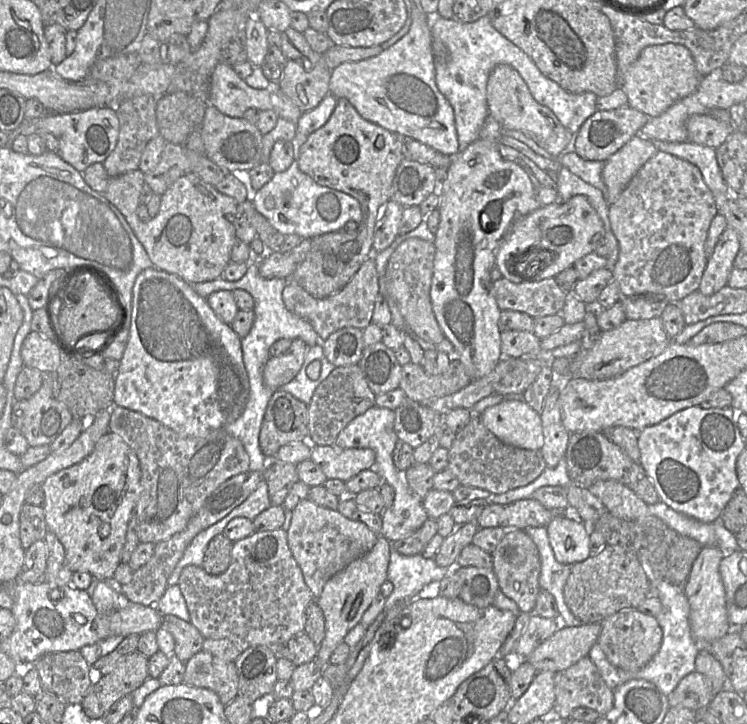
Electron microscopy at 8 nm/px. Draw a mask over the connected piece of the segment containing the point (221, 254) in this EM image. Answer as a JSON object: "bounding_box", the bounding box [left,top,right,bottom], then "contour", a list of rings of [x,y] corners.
{"bounding_box":[103,169,238,283],"contour":[[[138,169],[111,177],[103,195],[123,214],[150,260],[158,269],[175,274],[188,283],[222,277],[237,240],[234,219],[238,202],[190,173],[176,180],[161,195],[158,214],[149,221],[142,221],[137,215],[137,208],[146,184],[144,175]]]}

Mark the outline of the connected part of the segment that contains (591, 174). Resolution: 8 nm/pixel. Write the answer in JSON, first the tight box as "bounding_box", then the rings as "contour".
{"bounding_box":[558,150,607,196],"contour":[[[569,150],[558,157],[560,165],[567,167],[583,181],[601,190],[607,196],[607,187],[602,178],[605,161],[590,161],[583,159],[573,150]]]}

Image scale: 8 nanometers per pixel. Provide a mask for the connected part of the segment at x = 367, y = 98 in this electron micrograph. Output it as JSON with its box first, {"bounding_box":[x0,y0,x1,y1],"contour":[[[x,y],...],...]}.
{"bounding_box":[329,4,459,157],"contour":[[[413,4],[409,31],[391,47],[374,57],[344,62],[332,70],[329,93],[337,99],[348,100],[363,119],[390,131],[397,137],[413,138],[450,157],[459,153],[454,110],[436,85],[432,35],[428,15],[422,7]]]}

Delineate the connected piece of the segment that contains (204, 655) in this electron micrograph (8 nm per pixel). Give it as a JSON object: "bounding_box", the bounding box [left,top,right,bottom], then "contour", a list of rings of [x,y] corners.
{"bounding_box":[183,650,239,706],"contour":[[[203,650],[185,662],[183,683],[212,690],[225,706],[239,693],[234,661],[225,661]]]}

